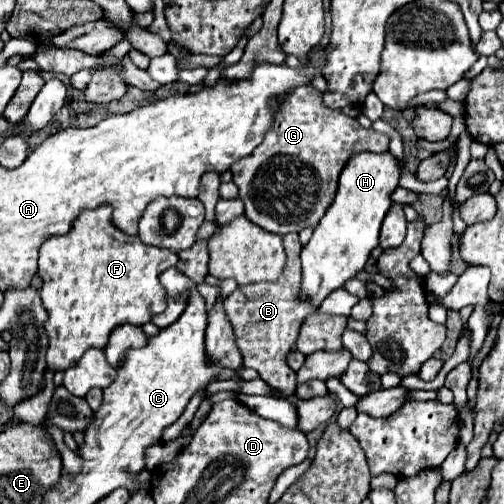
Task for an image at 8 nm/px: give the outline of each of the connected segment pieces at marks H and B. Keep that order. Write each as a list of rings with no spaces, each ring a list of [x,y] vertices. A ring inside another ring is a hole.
[[[359,153],[349,159],[347,167],[343,169],[343,173],[339,177],[339,189],[337,189],[333,203],[329,205],[327,213],[315,227],[311,241],[301,251],[301,263],[303,263],[303,279],[301,279],[301,289],[299,289],[301,301],[309,301],[311,305],[319,307],[331,291],[341,289],[349,279],[353,279],[359,271],[365,269],[365,263],[367,263],[371,251],[379,245],[379,229],[381,229],[385,213],[391,207],[389,195],[391,195],[391,191],[395,191],[397,185],[399,185],[399,165],[391,153],[381,153],[381,155]]]
[[[291,233],[283,237],[287,263],[277,281],[271,283],[251,283],[245,287],[237,287],[225,301],[223,309],[235,333],[235,343],[243,355],[243,367],[255,369],[259,377],[281,397],[295,397],[297,389],[297,373],[287,365],[287,355],[295,345],[299,327],[303,319],[315,307],[303,307],[303,303],[295,303],[295,291],[299,289],[299,235]]]

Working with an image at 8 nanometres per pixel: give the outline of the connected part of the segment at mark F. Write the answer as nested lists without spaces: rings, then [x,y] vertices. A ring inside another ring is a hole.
[[[103,205],[97,209],[83,211],[69,233],[47,239],[39,249],[39,277],[43,279],[41,299],[47,311],[45,333],[49,339],[47,349],[47,369],[57,373],[73,367],[87,349],[97,347],[105,349],[109,333],[119,325],[145,325],[153,315],[165,311],[165,287],[159,281],[159,275],[177,265],[177,255],[171,251],[163,251],[159,247],[147,247],[137,237],[123,235],[111,223],[111,207]]]

